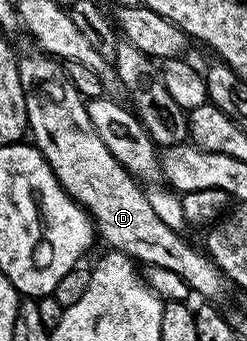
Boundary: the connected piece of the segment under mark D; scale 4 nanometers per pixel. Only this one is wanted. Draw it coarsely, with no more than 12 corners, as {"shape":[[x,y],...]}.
{"shape":[[57,57],[16,69],[28,132],[114,252],[220,302],[211,257],[154,214]]}

